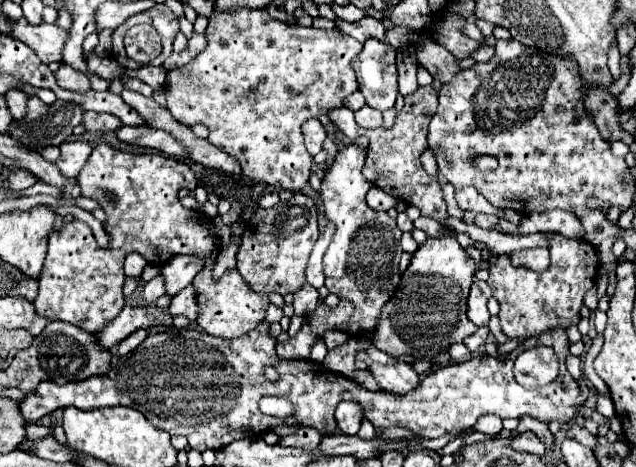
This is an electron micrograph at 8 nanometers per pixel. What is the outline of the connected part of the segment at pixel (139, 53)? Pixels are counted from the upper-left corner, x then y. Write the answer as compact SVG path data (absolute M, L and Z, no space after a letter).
M147 24L132 26L124 36L124 46L128 58L138 64L150 64L162 52L160 36L156 34L154 26Z

